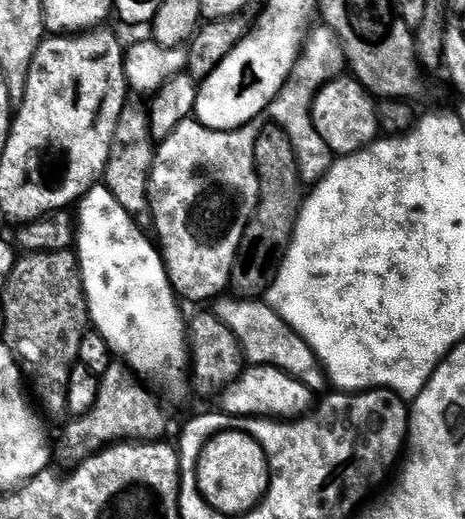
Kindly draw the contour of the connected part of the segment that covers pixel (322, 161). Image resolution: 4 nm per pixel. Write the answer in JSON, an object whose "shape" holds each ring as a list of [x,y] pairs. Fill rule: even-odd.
{"shape":[[[316,26],[311,29],[305,43],[304,51],[296,62],[296,69],[284,84],[284,89],[279,92],[268,108],[267,115],[271,123],[280,125],[285,130],[290,130],[292,145],[296,151],[296,163],[300,165],[300,179],[305,185],[315,185],[322,179],[332,166],[334,153],[322,142],[322,138],[312,122],[312,102],[332,80],[345,75],[348,60],[342,50],[342,42],[327,26]]]}

